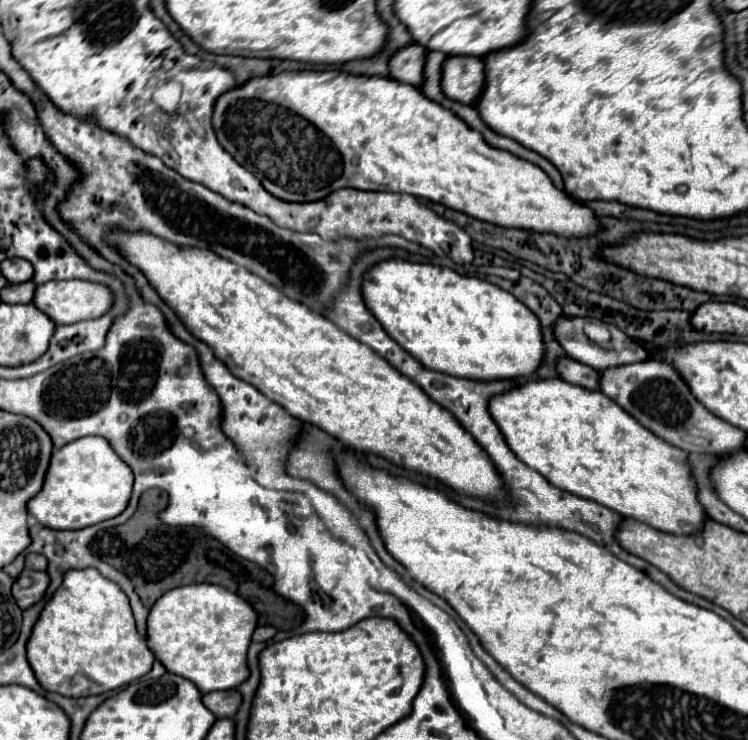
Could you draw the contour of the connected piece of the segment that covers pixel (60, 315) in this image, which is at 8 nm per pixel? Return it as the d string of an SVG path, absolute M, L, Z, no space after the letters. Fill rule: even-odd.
M51 280L47 284L37 286L35 300L33 300L33 304L57 324L73 324L81 320L99 318L105 312L109 312L113 302L115 302L115 296L109 290L109 286L99 282L87 282L87 280Z

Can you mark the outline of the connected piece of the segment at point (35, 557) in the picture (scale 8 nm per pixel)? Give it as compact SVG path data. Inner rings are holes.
M29 554L25 558L25 568L33 568L33 570L45 570L47 568L47 558L41 554Z

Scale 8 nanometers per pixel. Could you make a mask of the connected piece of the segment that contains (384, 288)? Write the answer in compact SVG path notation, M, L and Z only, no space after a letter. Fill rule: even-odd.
M383 260L367 272L363 298L369 302L373 314L377 314L377 320L385 326L385 332L409 350L409 354L413 354L413 358L423 366L437 372L479 382L513 380L535 374L545 358L539 318L523 302L495 284L471 276L459 276L451 268L413 264L407 260Z

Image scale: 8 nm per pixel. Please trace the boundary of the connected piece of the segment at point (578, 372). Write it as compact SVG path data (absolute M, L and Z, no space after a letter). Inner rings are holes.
M563 358L559 360L557 368L565 382L587 388L587 390L599 390L599 372L593 370L591 366L585 366L571 358Z

